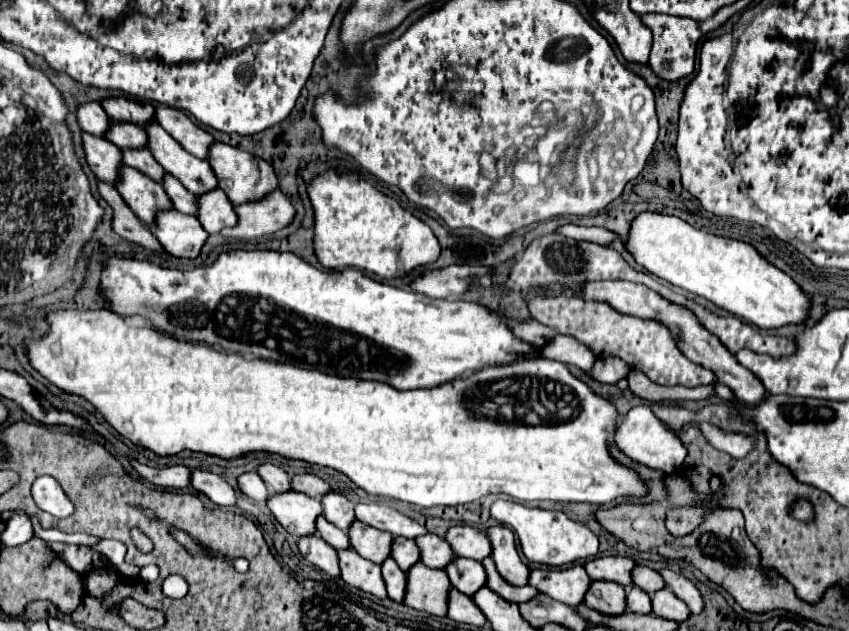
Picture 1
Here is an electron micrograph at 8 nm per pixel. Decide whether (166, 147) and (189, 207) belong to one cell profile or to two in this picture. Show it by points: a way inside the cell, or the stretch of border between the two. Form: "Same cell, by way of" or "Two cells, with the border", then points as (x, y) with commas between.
Two cells, with the border (166, 173), (174, 176), (189, 192), (192, 192), (197, 197)

